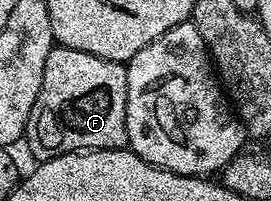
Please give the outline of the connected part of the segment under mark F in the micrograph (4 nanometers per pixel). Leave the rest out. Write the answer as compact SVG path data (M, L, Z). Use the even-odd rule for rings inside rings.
M55 47L51 49L48 59L44 63L44 79L40 83L40 95L36 95L36 103L32 107L32 115L28 115L26 124L26 136L24 145L30 148L30 153L35 162L51 161L53 157L59 157L65 153L80 153L88 149L125 149L126 140L126 65L121 61L109 61L100 59L96 55L88 55L84 51Z

